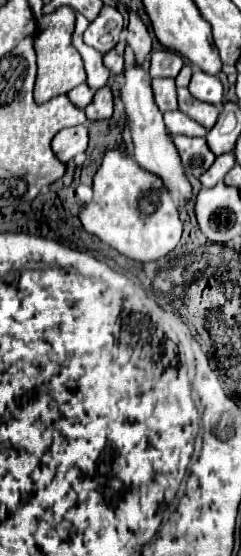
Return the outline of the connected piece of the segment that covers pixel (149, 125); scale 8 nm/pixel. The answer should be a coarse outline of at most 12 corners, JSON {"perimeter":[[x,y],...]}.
{"perimeter":[[140,66],[124,72],[122,102],[136,162],[188,198],[176,146]]}

